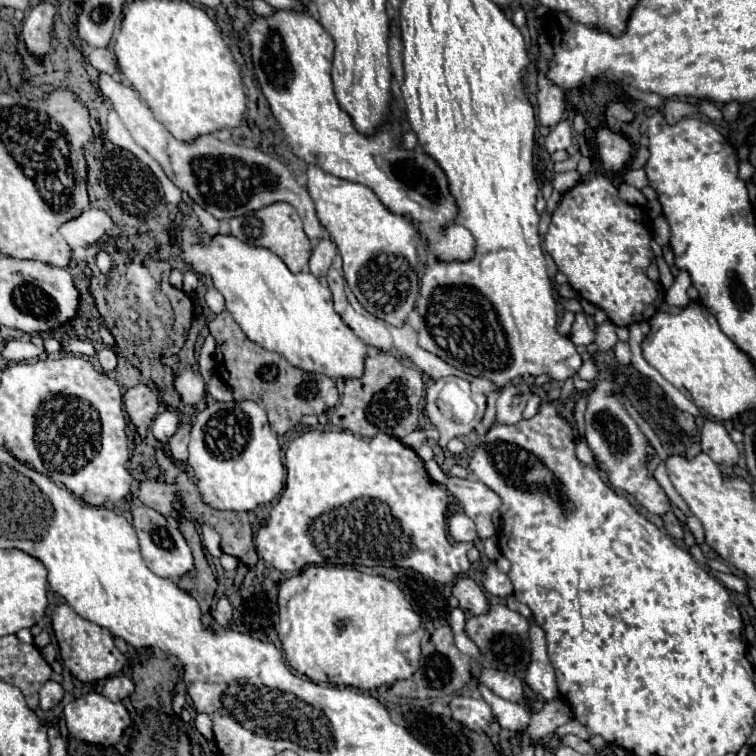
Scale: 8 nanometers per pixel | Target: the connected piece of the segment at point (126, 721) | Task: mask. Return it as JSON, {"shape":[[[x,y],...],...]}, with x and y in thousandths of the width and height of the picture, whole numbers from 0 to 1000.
{"shape":[[[119,915],[85,937],[90,968],[116,984],[155,984],[175,952],[161,929],[146,929],[135,918]]]}

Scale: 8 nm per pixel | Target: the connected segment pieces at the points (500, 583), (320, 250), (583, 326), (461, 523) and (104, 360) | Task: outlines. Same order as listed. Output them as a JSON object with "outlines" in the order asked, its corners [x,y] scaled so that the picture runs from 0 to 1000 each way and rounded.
{"outlines":[[[[653,743],[643,751],[638,775],[640,775],[643,783],[648,783],[651,788],[659,788],[659,791],[672,791],[672,788],[677,788],[677,783],[680,783],[675,765],[672,765],[667,757],[661,757]]],[[[426,315],[418,325],[415,325],[415,333],[413,333],[413,341],[410,341],[410,360],[415,365],[429,365],[444,339],[447,328],[444,323],[437,317],[437,315]]],[[[762,413],[762,423],[759,423],[757,437],[754,437],[754,450],[757,450],[759,455],[783,455],[786,439],[780,437],[780,431],[778,431],[778,426],[775,426],[772,413]]],[[[606,677],[593,688],[593,704],[603,717],[627,717],[632,712],[624,685],[619,685],[614,677]]],[[[135,460],[127,474],[130,474],[138,492],[148,492],[153,487],[153,468],[148,460]]]]}

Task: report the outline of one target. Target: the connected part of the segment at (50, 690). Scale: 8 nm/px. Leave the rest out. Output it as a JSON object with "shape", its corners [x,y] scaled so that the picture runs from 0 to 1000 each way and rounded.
{"shape":[[[61,902],[53,913],[53,937],[56,939],[66,939],[71,937],[85,921],[85,910],[77,905],[77,902]]]}

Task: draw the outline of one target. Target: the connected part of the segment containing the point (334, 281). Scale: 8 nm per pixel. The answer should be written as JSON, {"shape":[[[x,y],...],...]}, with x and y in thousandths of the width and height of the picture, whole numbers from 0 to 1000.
{"shape":[[[437,354],[437,360],[434,360],[434,381],[439,386],[439,397],[442,397],[444,413],[452,415],[455,407],[460,405],[460,397],[458,397],[458,389],[455,389],[455,368],[442,354]]]}

